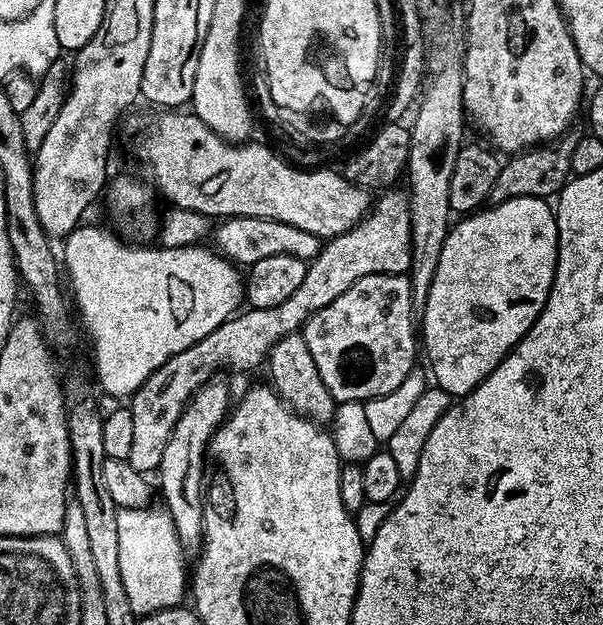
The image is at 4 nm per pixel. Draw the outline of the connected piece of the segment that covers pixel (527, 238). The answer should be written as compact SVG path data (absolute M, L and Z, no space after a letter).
M517 198L504 204L487 205L449 227L431 291L428 292L427 306L420 317L424 354L426 350L430 357L429 369L438 388L451 396L471 394L508 357L514 345L542 314L554 283L558 259L558 225L554 215L555 211L547 199Z

